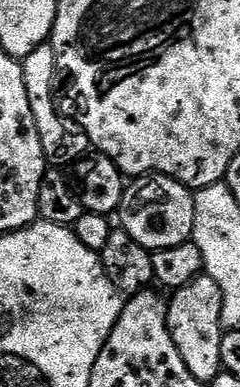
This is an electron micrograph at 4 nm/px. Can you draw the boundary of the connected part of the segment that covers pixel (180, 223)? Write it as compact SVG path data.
M163 173L140 177L127 184L116 217L122 220L119 221L121 228L146 249L180 247L180 243L191 240L194 235L194 193L175 177L165 177Z

